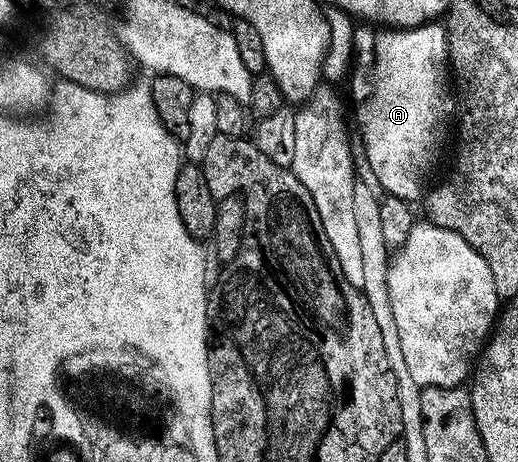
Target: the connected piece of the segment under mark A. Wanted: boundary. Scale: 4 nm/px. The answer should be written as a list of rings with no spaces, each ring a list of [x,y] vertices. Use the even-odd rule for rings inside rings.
[[[362,23],[354,30],[353,56],[356,64],[352,69],[354,82],[350,85],[355,101],[352,113],[358,116],[358,129],[362,132],[360,145],[366,149],[372,171],[386,195],[411,203],[423,196],[426,176],[434,165],[438,140],[442,137],[438,128],[446,117],[447,51],[446,26],[442,23],[425,23],[413,27],[375,27],[370,23]]]

